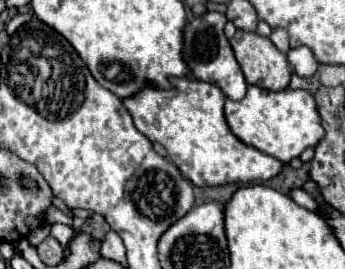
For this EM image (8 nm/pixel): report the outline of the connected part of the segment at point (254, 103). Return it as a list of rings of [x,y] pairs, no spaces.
[[[249,85],[247,95],[243,99],[225,101],[225,117],[233,135],[237,135],[243,143],[283,163],[289,163],[293,157],[299,157],[307,147],[315,147],[325,135],[317,103],[313,95],[303,89],[283,89],[273,93],[263,87]]]

